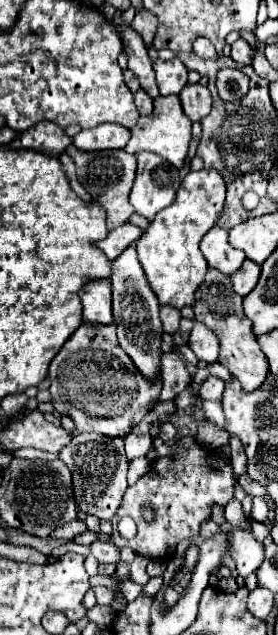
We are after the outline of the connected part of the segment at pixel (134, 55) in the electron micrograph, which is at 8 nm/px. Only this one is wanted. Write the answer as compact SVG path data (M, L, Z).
M125 26L121 32L121 38L127 46L127 54L129 54L129 70L139 78L141 88L151 96L157 98L159 96L159 88L155 82L155 74L153 74L153 62L147 54L147 48L143 44L143 40L129 28Z

